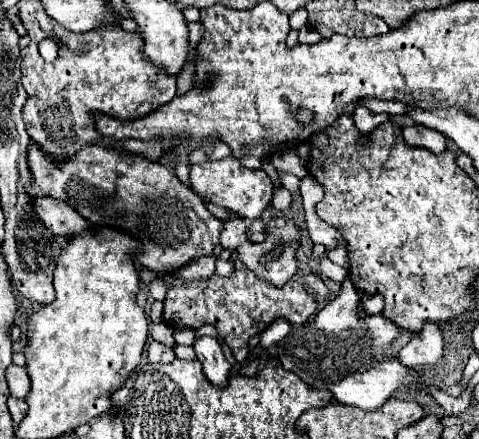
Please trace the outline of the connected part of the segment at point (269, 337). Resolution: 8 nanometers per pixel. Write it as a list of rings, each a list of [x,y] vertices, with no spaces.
[[[284,318],[276,320],[272,326],[268,326],[268,328],[262,332],[262,336],[260,336],[260,348],[262,348],[262,350],[270,348],[270,346],[276,344],[278,340],[282,340],[288,332],[290,332],[290,324],[288,324]]]

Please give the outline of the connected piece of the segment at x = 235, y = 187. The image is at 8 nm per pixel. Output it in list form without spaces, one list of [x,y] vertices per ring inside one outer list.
[[[226,158],[218,162],[206,162],[206,164],[192,164],[190,166],[190,180],[194,190],[208,202],[228,208],[240,218],[256,220],[262,216],[266,206],[272,202],[274,184],[268,178],[264,170],[248,170],[240,164],[238,158]]]

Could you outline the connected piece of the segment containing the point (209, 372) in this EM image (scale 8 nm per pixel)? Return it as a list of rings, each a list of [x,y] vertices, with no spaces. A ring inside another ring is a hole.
[[[198,338],[194,342],[194,350],[196,350],[196,356],[198,360],[202,362],[204,366],[204,376],[218,388],[224,388],[232,376],[232,366],[230,362],[224,358],[222,354],[222,346],[216,338]]]

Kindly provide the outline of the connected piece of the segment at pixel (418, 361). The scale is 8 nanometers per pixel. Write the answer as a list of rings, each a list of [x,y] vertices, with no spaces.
[[[426,322],[422,332],[414,334],[414,338],[404,346],[404,350],[398,352],[398,360],[406,368],[416,366],[434,366],[442,360],[444,352],[444,340],[440,326],[434,326],[434,322]]]

